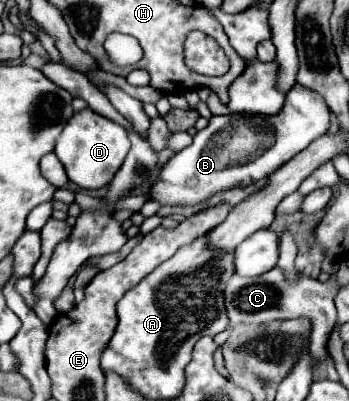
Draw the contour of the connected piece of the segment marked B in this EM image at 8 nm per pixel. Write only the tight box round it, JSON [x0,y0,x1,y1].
[146,83,330,207]

